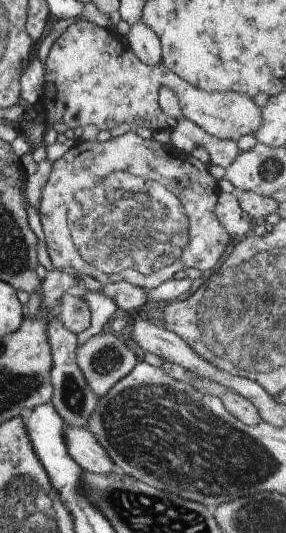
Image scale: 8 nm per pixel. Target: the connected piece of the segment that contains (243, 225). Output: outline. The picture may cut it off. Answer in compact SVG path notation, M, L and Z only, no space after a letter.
M234 192L219 193L213 212L218 225L229 238L235 240L248 233L250 218L238 207Z

